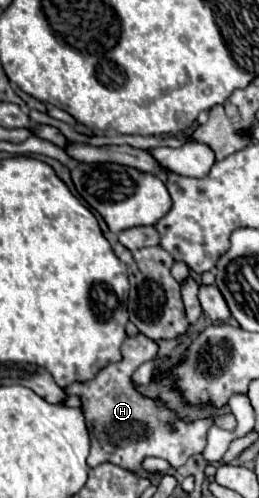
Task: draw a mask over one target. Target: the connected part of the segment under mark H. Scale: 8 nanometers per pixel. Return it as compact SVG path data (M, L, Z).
M141 333L135 337L127 337L121 347L123 361L107 365L91 381L75 383L65 389L67 395L81 397L81 411L83 411L83 417L85 417L85 423L89 429L89 437L91 437L91 453L87 459L89 467L109 461L121 469L131 471L137 477L153 479L155 475L161 475L161 473L151 473L151 471L143 469L145 457L167 459L177 469L177 467L185 465L185 461L191 455L197 455L203 451L203 447L207 443L209 427L217 425L227 431L235 429L237 423L231 413L197 419L197 421L185 421L185 419L177 417L177 413L171 411L165 403L157 403L157 401L141 395L135 389L133 371L141 363L155 359L157 351L159 351L159 345Z

